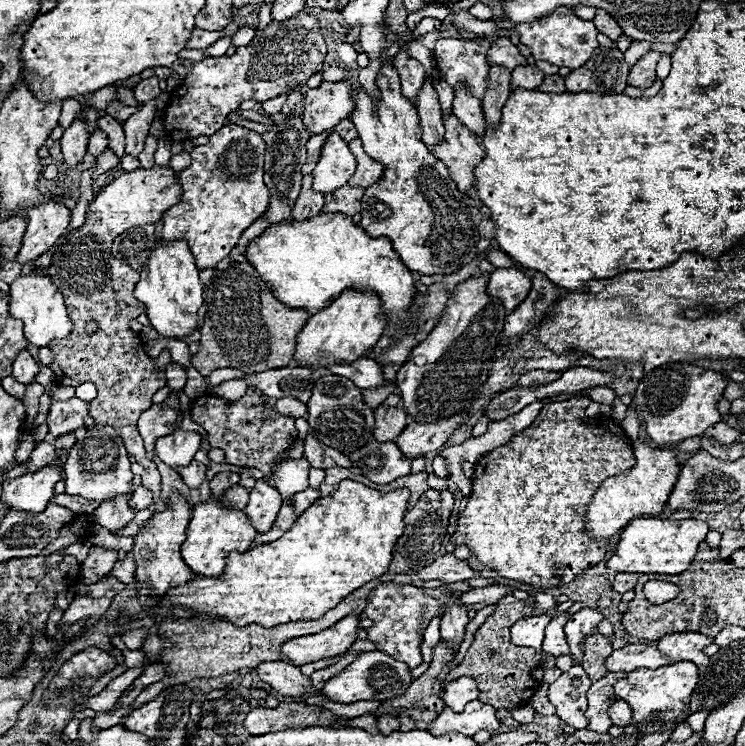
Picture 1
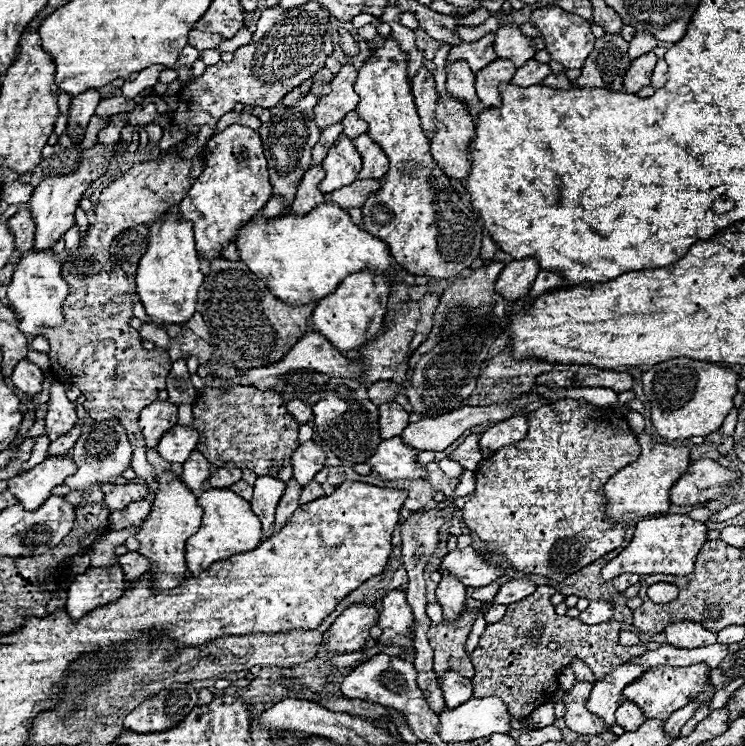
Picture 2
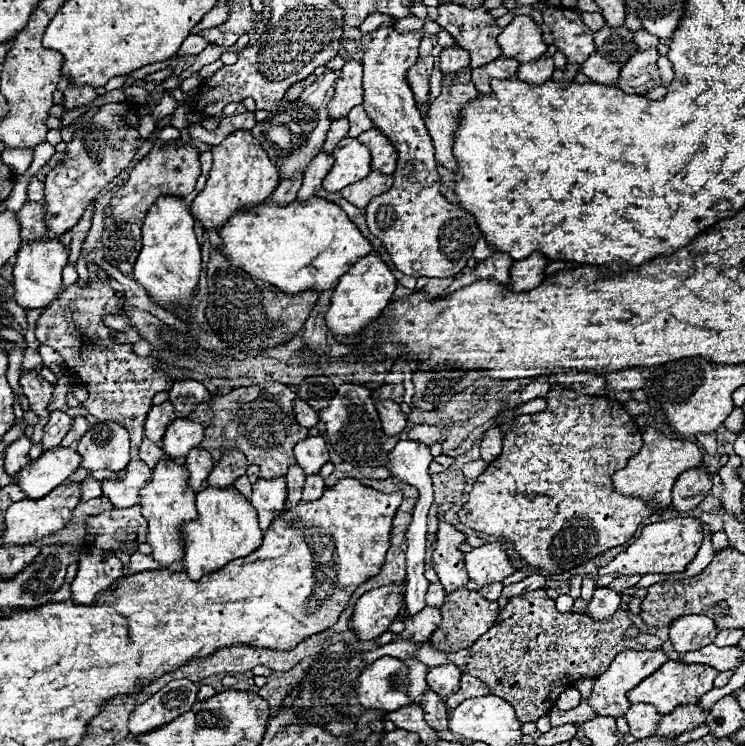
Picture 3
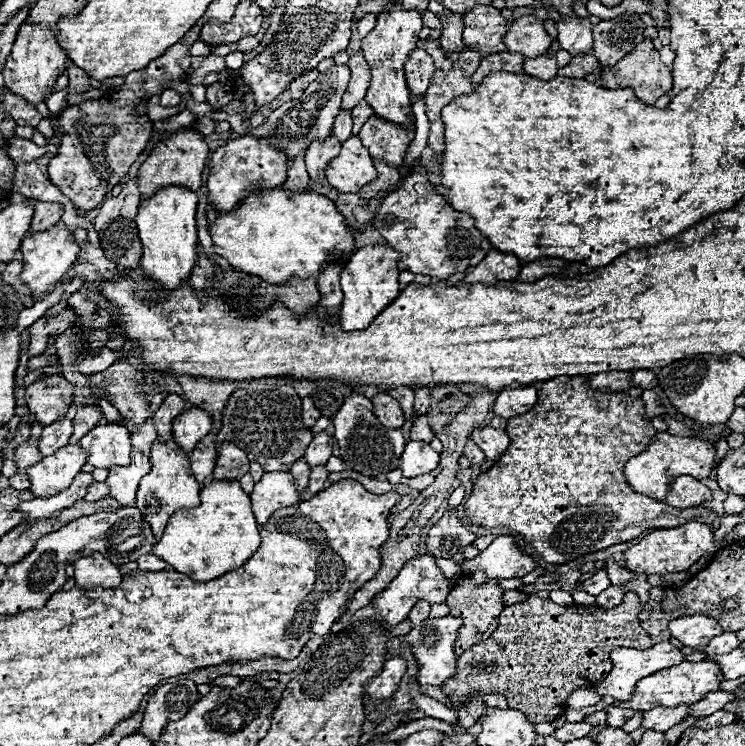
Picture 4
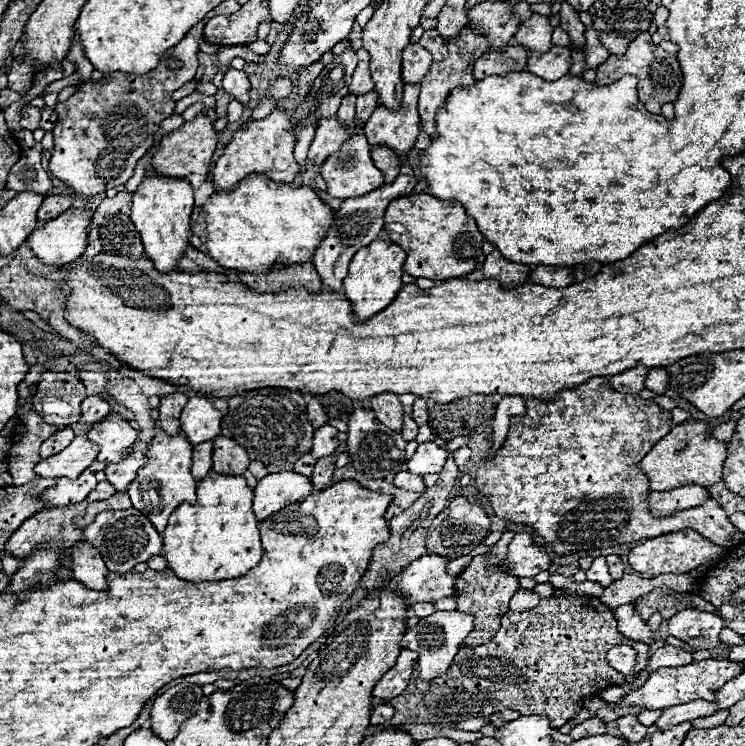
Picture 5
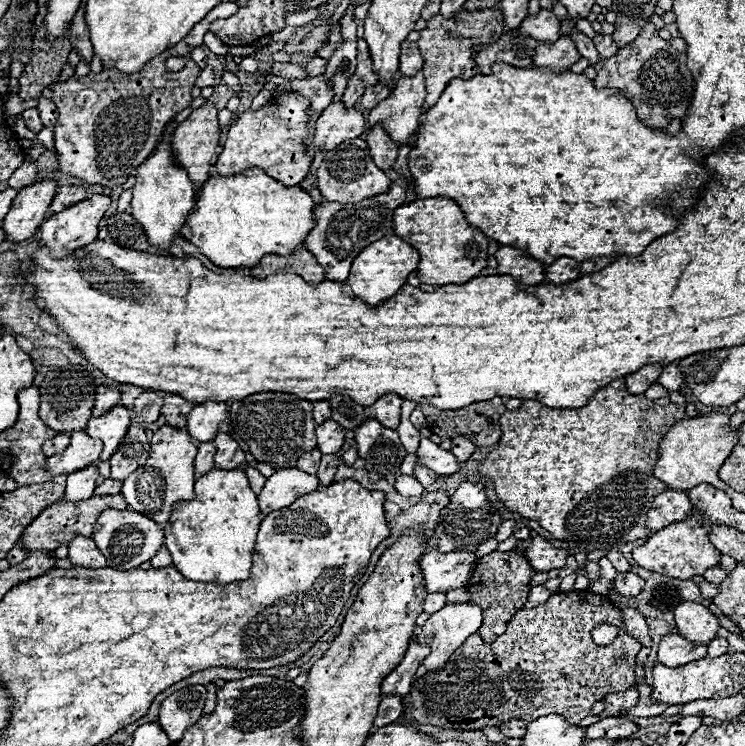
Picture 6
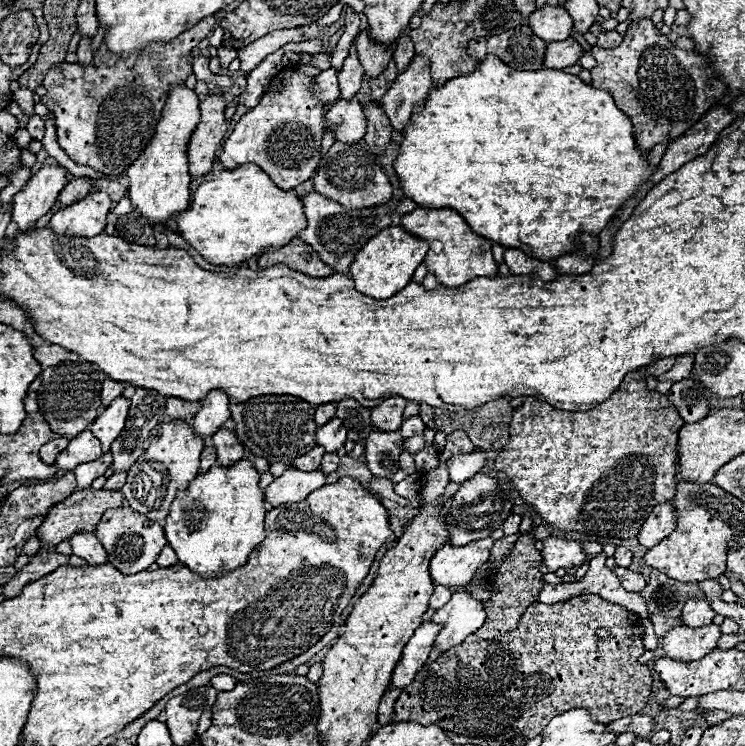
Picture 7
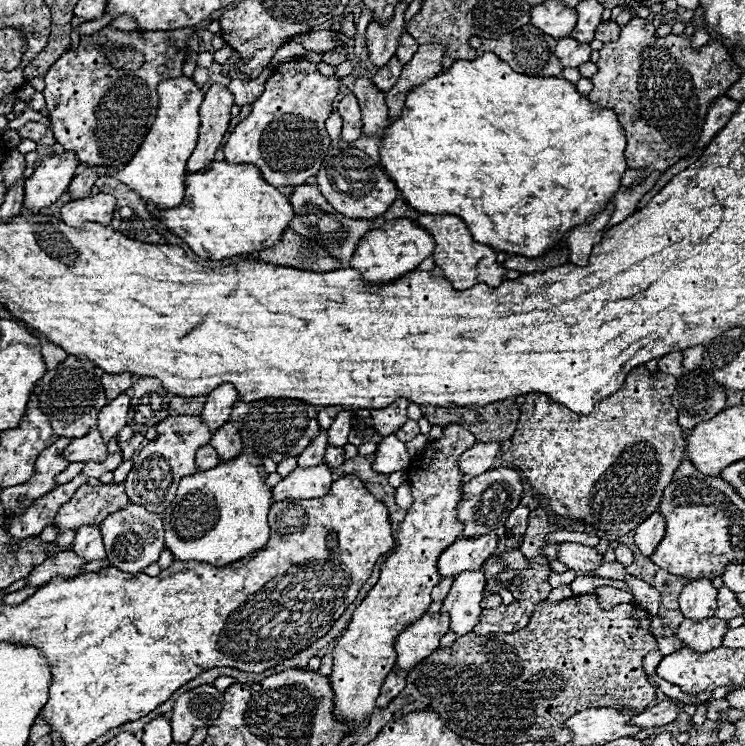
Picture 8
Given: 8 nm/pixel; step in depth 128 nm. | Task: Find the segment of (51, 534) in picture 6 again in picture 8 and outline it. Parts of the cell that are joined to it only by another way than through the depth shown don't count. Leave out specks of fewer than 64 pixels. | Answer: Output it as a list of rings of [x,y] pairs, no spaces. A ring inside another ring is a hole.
[[[100,484],[100,486],[82,486],[76,494],[66,502],[54,522],[58,530],[70,530],[80,526],[100,526],[106,516],[114,514],[114,510],[122,510],[130,500],[126,496],[124,484]]]

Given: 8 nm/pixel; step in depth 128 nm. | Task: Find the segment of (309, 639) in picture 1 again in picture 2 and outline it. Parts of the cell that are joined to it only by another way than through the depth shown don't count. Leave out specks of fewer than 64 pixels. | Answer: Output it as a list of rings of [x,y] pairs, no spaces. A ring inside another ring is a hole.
[[[354,604],[342,612],[330,630],[324,634],[324,644],[330,652],[362,650],[370,628],[378,624],[378,604]]]

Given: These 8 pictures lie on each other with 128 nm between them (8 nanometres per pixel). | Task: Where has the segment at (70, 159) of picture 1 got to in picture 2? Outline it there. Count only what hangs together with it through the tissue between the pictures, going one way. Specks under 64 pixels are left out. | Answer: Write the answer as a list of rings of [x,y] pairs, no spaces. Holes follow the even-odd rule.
[[[86,90],[78,96],[72,96],[70,100],[70,110],[68,110],[68,132],[70,138],[74,138],[74,130],[78,128],[86,128],[88,120],[94,116],[94,108],[98,106],[98,102],[102,100],[98,90]]]

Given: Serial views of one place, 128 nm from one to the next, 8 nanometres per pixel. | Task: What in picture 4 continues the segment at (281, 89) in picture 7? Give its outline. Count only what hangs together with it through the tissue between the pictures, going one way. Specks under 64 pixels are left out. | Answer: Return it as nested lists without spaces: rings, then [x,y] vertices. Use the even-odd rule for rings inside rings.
[[[244,136],[244,138],[230,140],[226,146],[220,146],[212,154],[212,170],[210,170],[206,184],[208,184],[210,196],[212,196],[212,206],[218,212],[232,210],[252,190],[276,188],[286,182],[290,158],[286,156],[284,150],[274,148],[270,142],[272,142],[272,138]]]

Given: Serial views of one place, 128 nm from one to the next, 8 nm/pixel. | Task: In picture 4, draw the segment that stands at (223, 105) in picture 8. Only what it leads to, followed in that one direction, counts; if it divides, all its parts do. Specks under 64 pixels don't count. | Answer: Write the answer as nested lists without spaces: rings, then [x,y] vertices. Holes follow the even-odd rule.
[[[182,130],[174,132],[168,138],[164,138],[148,156],[148,160],[138,170],[138,182],[140,182],[140,194],[142,198],[148,198],[158,188],[164,186],[186,186],[190,190],[198,190],[202,186],[202,170],[208,160],[208,142],[202,132],[198,130]]]

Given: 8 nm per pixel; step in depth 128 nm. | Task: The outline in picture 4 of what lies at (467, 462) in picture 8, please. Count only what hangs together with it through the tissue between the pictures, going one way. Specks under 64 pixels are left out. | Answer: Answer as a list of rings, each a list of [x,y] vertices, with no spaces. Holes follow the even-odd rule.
[[[412,440],[404,448],[400,470],[407,478],[428,474],[438,466],[439,460],[440,453],[436,452],[428,442]]]

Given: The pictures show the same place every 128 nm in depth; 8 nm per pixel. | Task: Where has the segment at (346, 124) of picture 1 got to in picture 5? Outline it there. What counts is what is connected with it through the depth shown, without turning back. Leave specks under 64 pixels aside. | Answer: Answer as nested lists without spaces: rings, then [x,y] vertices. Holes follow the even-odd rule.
[[[374,90],[358,96],[358,102],[356,102],[356,120],[358,120],[358,126],[364,126],[364,122],[370,118],[370,114],[374,112],[376,106],[378,106],[378,94]]]

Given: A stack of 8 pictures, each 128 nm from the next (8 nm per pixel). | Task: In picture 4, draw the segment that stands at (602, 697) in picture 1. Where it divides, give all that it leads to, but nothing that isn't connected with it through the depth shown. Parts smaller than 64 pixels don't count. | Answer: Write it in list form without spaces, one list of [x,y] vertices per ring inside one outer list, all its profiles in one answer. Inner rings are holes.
[[[660,642],[654,644],[650,650],[618,646],[610,652],[610,660],[614,664],[610,676],[606,676],[606,680],[594,688],[600,696],[628,700],[634,694],[634,686],[638,680],[654,674],[656,670],[676,666],[684,660],[684,654],[670,642]],[[608,708],[606,714],[608,714],[608,724],[614,728],[622,728],[634,716],[632,710],[622,710],[622,708]]]

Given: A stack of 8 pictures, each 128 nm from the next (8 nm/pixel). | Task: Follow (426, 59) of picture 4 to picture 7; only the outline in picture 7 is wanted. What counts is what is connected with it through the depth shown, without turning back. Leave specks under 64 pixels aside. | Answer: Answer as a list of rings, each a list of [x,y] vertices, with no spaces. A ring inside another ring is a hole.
[[[400,36],[396,42],[396,52],[394,52],[394,62],[398,70],[404,70],[412,62],[414,56],[416,56],[416,50],[414,50],[412,40],[408,36]]]

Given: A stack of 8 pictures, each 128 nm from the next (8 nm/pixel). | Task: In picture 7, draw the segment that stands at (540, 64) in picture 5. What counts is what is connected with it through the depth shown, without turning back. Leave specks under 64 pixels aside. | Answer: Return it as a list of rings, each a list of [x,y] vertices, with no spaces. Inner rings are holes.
[[[562,40],[562,42],[550,42],[546,56],[544,56],[544,66],[554,68],[554,70],[564,70],[568,66],[574,66],[582,58],[582,46],[574,40]]]

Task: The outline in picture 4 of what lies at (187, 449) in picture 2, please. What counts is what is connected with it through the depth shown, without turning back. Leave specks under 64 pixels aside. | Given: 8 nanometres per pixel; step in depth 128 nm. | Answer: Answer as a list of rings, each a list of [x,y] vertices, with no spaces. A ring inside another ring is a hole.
[[[190,408],[174,420],[174,440],[180,442],[180,446],[186,452],[192,452],[202,436],[206,436],[212,430],[212,414],[200,408]]]

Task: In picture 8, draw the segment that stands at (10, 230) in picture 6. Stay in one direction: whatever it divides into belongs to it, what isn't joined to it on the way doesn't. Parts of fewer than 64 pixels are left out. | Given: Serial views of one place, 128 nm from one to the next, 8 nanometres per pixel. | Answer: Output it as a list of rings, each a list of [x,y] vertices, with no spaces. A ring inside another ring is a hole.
[[[64,150],[62,154],[48,154],[40,166],[26,180],[24,208],[40,210],[52,206],[70,186],[76,174],[78,158],[74,152]]]

